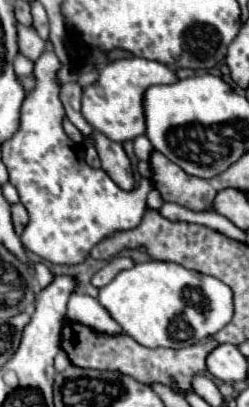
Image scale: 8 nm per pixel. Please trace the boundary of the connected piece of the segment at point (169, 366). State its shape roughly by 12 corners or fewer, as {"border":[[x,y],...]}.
{"border":[[69,321],[61,347],[73,365],[121,371],[145,385],[191,391],[221,345],[147,349]]}

